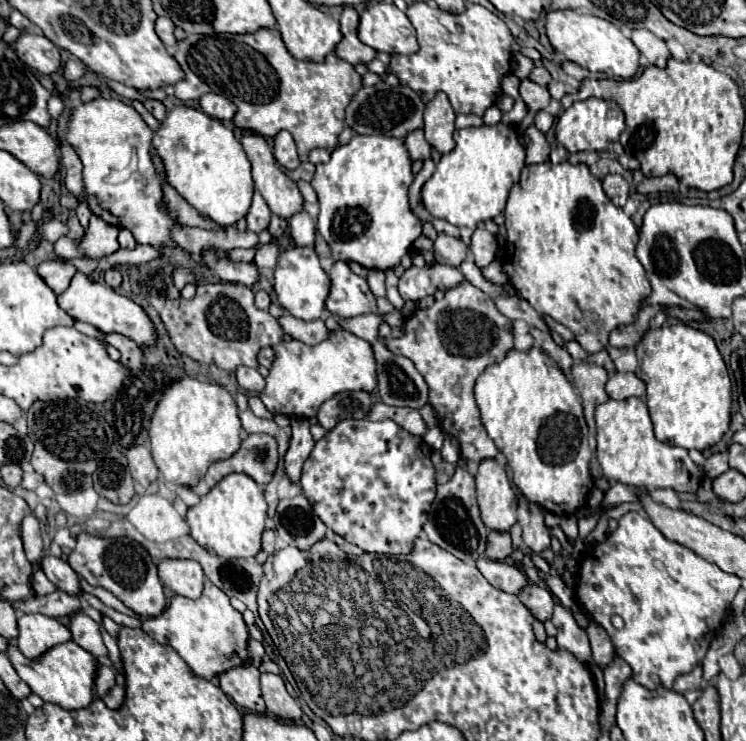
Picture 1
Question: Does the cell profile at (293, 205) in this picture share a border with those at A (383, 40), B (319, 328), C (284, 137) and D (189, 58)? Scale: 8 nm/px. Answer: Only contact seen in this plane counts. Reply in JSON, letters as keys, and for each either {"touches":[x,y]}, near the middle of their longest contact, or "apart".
{"A":"apart","B":"apart","C":{"touches":[275,159]},"D":{"touches":[252,131]}}

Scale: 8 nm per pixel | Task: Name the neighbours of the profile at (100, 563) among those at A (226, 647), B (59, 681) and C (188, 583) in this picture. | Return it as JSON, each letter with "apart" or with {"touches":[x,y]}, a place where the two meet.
{"A":{"touches":[160,612]},"B":"apart","C":{"touches":[160,577]}}

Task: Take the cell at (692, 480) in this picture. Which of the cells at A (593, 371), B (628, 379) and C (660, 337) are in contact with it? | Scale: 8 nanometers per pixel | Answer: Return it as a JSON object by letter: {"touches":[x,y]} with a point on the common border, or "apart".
{"A":{"touches":[594,414]},"B":{"touches":[627,397]},"C":{"touches":[654,432]}}

